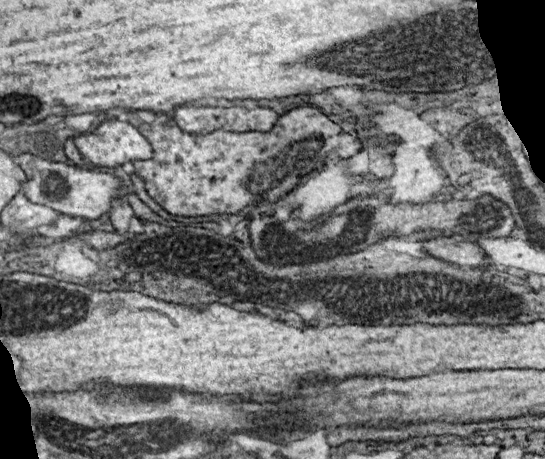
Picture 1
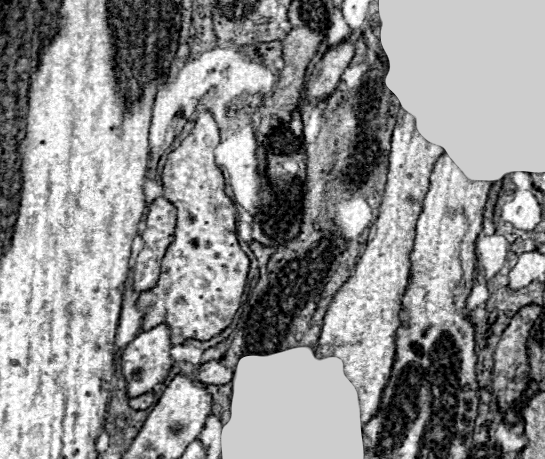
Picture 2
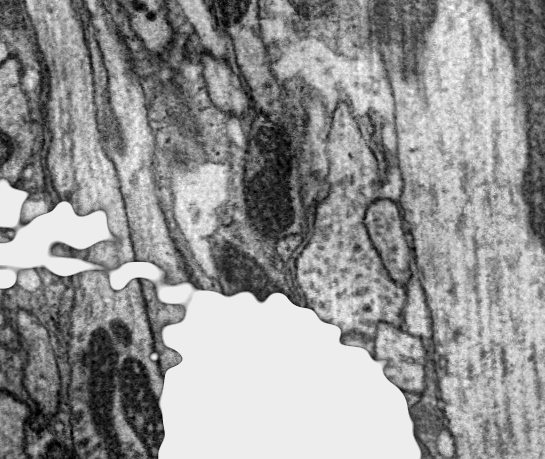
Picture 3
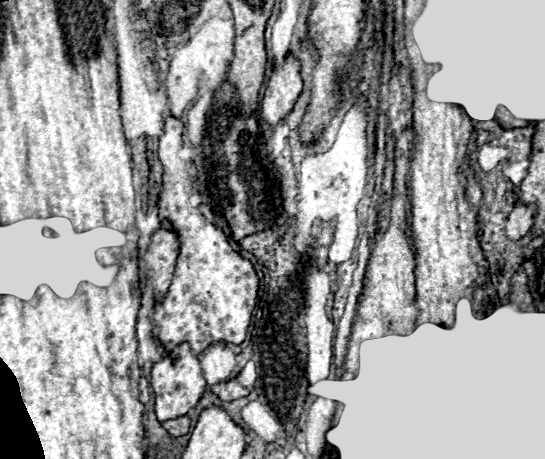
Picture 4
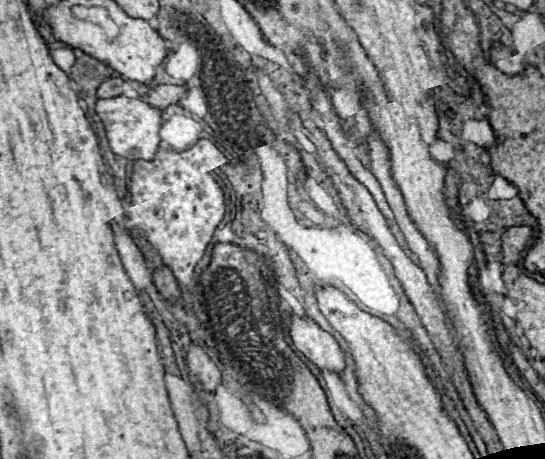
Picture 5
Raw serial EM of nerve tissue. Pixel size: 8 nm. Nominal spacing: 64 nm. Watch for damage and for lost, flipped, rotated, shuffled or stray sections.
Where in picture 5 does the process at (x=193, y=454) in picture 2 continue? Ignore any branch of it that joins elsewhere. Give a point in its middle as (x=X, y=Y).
(x=139, y=3)

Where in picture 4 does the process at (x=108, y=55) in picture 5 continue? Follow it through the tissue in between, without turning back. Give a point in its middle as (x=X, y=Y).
(x=217, y=443)

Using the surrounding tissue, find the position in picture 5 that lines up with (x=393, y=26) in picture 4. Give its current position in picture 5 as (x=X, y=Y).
(x=455, y=368)

